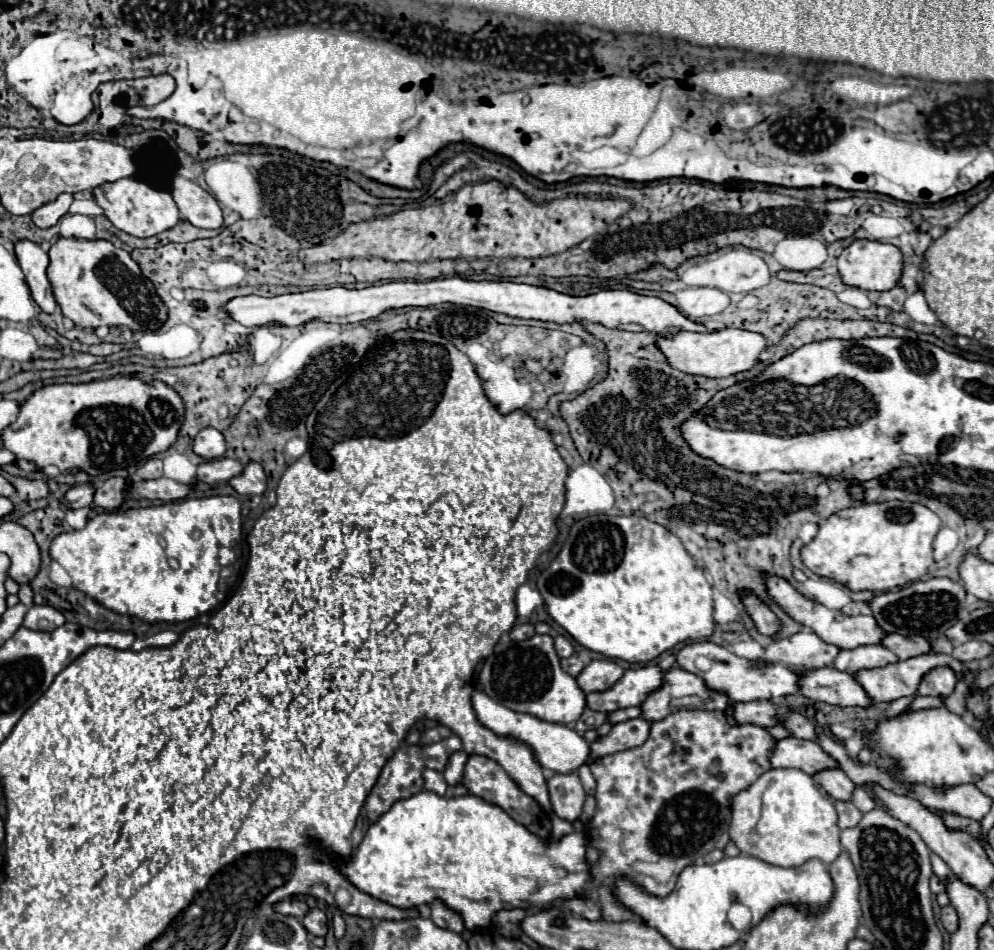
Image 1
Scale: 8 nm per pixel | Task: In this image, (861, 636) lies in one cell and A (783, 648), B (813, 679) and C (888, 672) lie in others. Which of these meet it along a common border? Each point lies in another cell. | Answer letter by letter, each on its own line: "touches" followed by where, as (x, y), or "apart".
A: touches (825, 641)
B: apart
C: apart

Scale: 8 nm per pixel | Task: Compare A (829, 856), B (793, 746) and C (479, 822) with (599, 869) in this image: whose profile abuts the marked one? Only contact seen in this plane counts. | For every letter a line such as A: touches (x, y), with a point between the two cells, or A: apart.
A: touches (741, 791)
B: touches (771, 754)
C: touches (593, 875)

